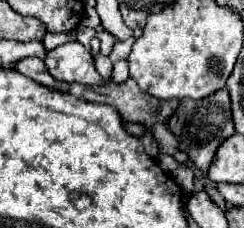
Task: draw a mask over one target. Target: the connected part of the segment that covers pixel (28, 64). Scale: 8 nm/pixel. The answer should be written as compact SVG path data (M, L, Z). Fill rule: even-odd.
M36 58L22 60L22 64L18 64L18 66L16 66L16 70L20 70L20 74L24 74L24 76L32 78L34 82L38 82L38 84L42 84L42 86L46 86L46 88L50 88L50 90L68 92L68 88L70 88L70 84L68 84L68 82L54 80L54 78L48 74L48 70L46 70L46 66L44 66L44 62L42 62L42 60L36 60Z

